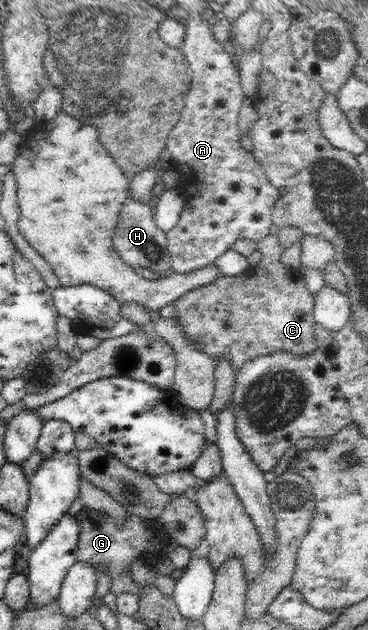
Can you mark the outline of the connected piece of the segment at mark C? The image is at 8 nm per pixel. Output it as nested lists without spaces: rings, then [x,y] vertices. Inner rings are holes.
[[[269,233],[257,246],[263,260],[246,272],[245,288],[235,290],[239,292],[237,298],[243,302],[231,302],[235,277],[223,280],[223,274],[206,286],[186,292],[175,302],[177,316],[185,327],[189,343],[205,351],[214,362],[219,357],[229,357],[236,372],[248,360],[275,351],[310,355],[319,343],[315,336],[314,296],[301,271],[281,264],[286,249],[281,246],[277,235]]]

